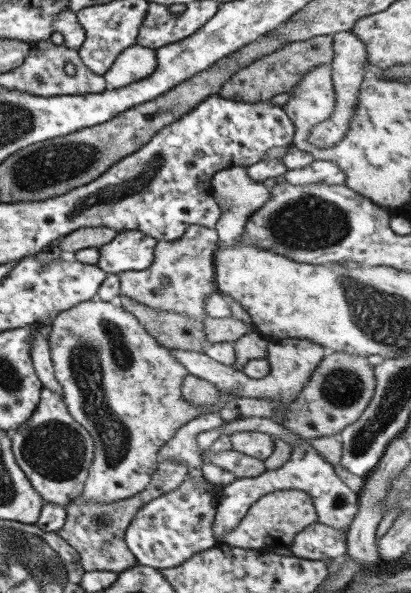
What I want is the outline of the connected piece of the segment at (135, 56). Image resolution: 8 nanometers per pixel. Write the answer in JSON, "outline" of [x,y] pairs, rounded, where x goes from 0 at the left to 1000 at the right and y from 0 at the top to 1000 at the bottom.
{"outline":[[[328,73],[302,83],[248,126],[258,150],[290,150],[343,137],[375,121],[382,108],[380,84]]]}

